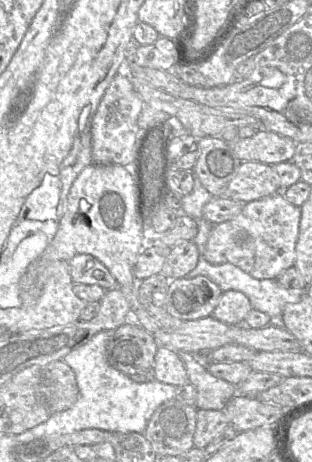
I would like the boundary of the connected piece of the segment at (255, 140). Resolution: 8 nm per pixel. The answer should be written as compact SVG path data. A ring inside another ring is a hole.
M257 130L252 137L227 142L240 160L269 165L290 161L296 148L291 138L267 130Z

